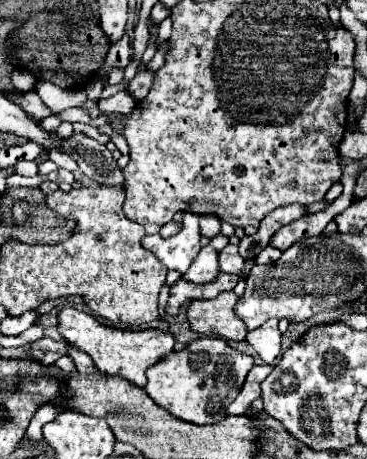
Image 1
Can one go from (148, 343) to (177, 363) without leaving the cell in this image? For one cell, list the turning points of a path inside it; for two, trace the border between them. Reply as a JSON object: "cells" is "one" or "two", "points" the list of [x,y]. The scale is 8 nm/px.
{"cells":"two","points":[[144,388],[148,381],[146,376],[147,369],[155,366],[155,363],[158,363],[161,359],[174,352]]}

